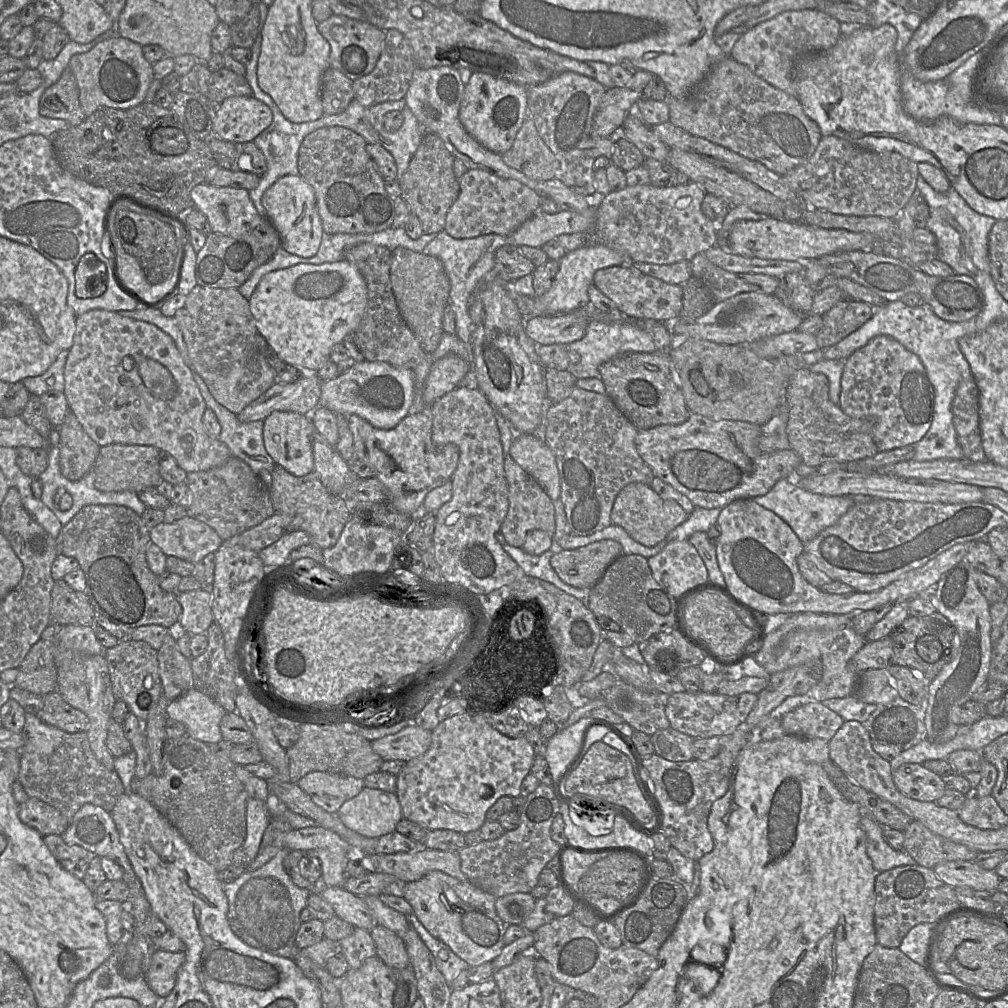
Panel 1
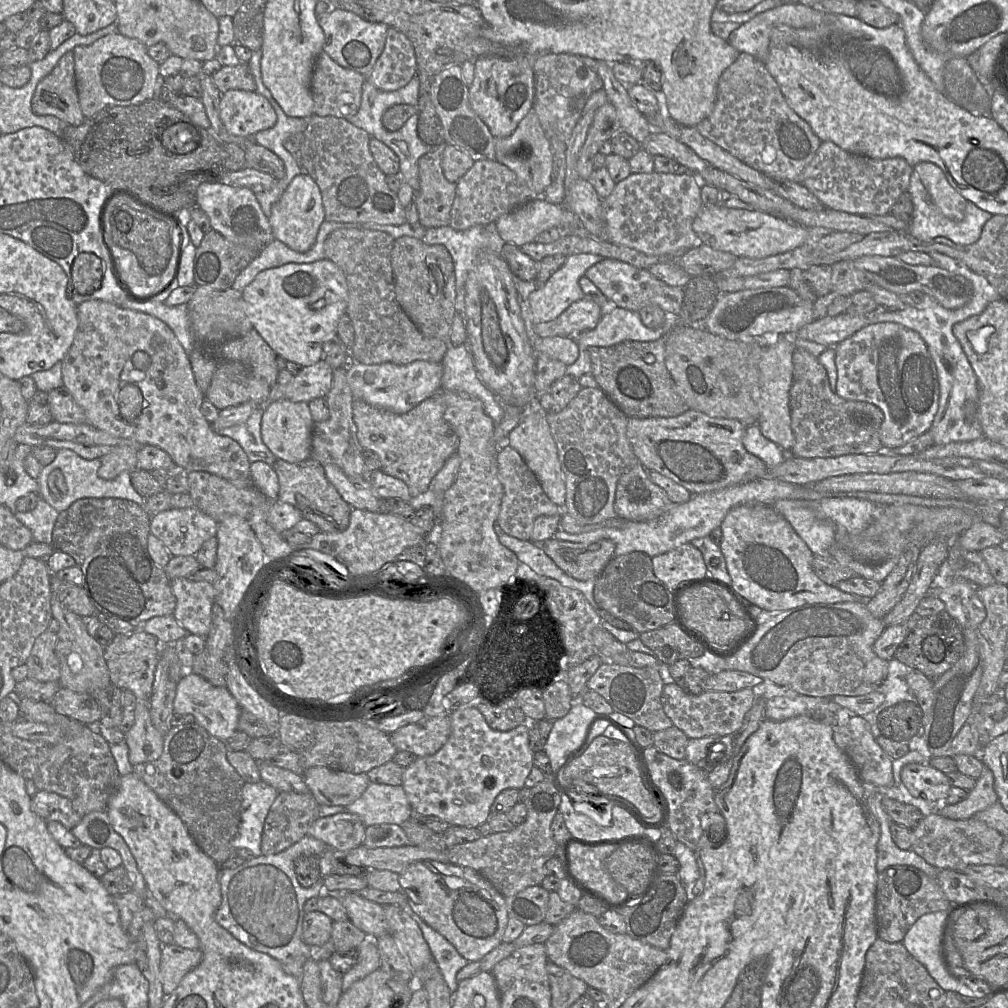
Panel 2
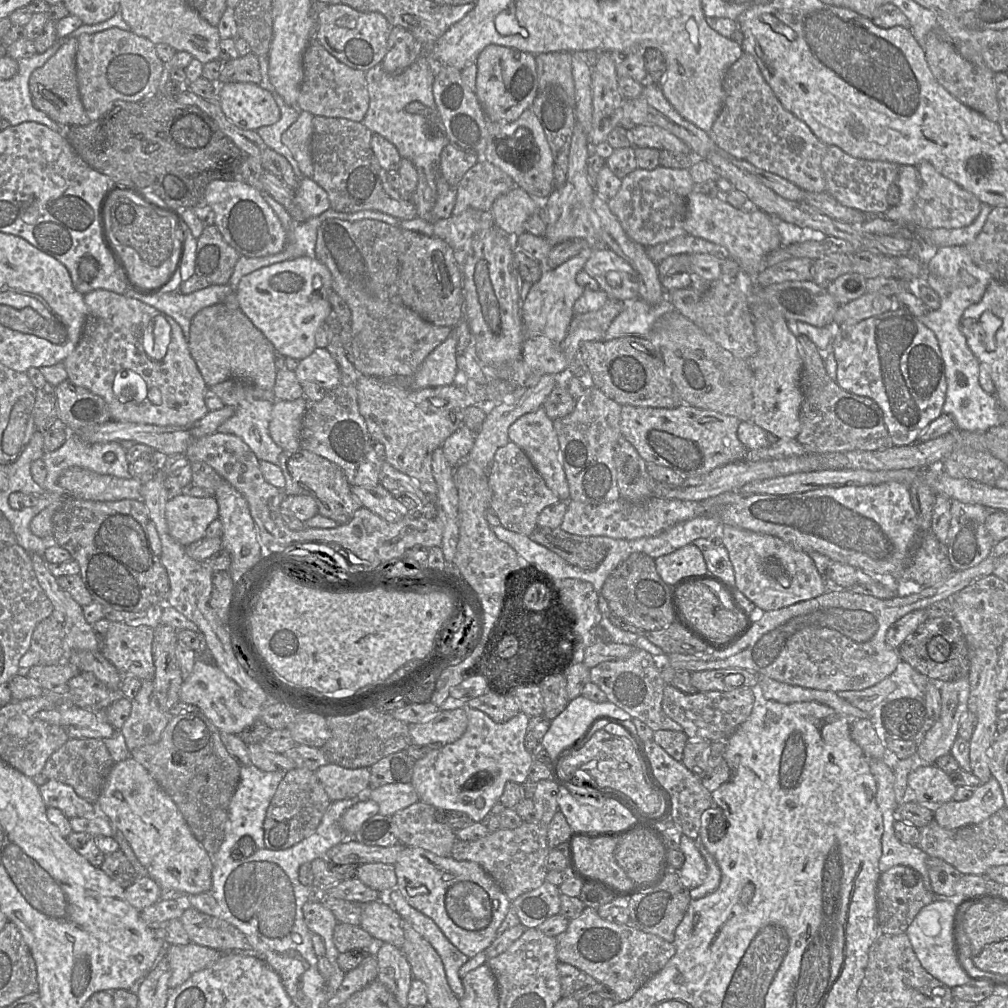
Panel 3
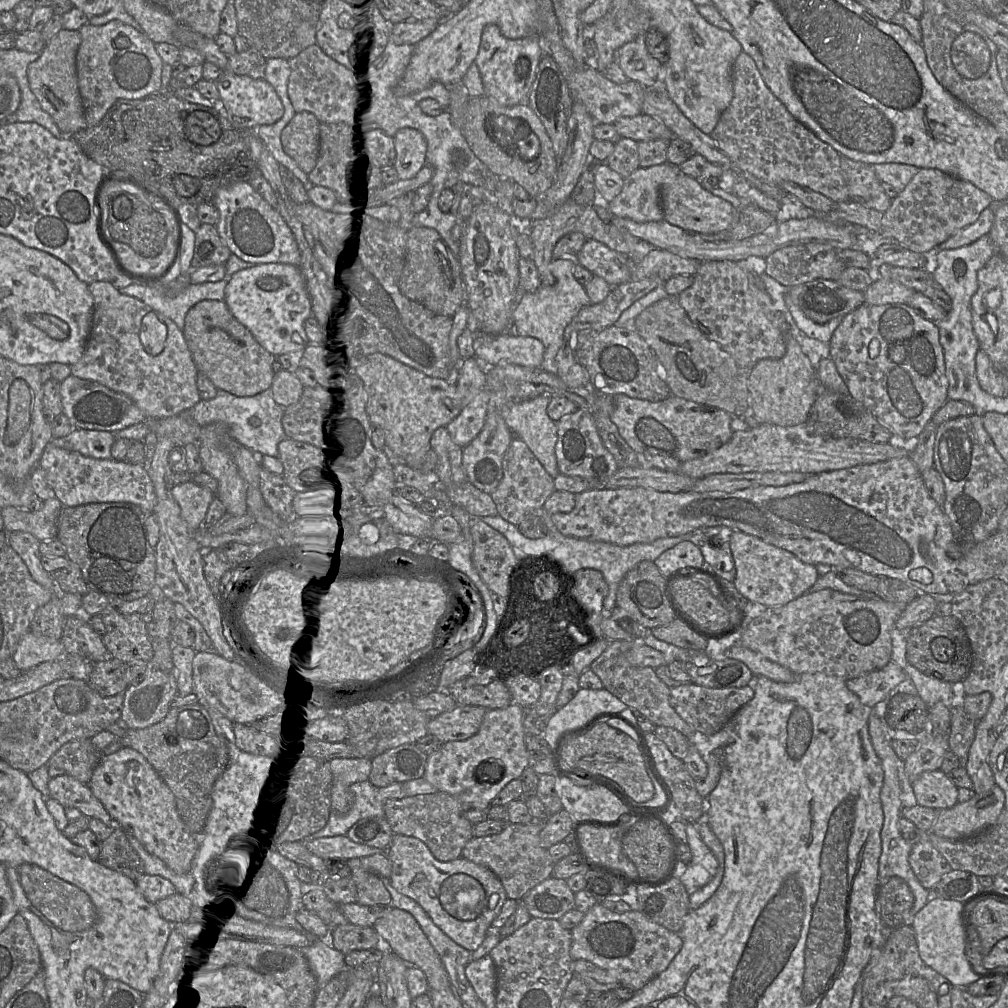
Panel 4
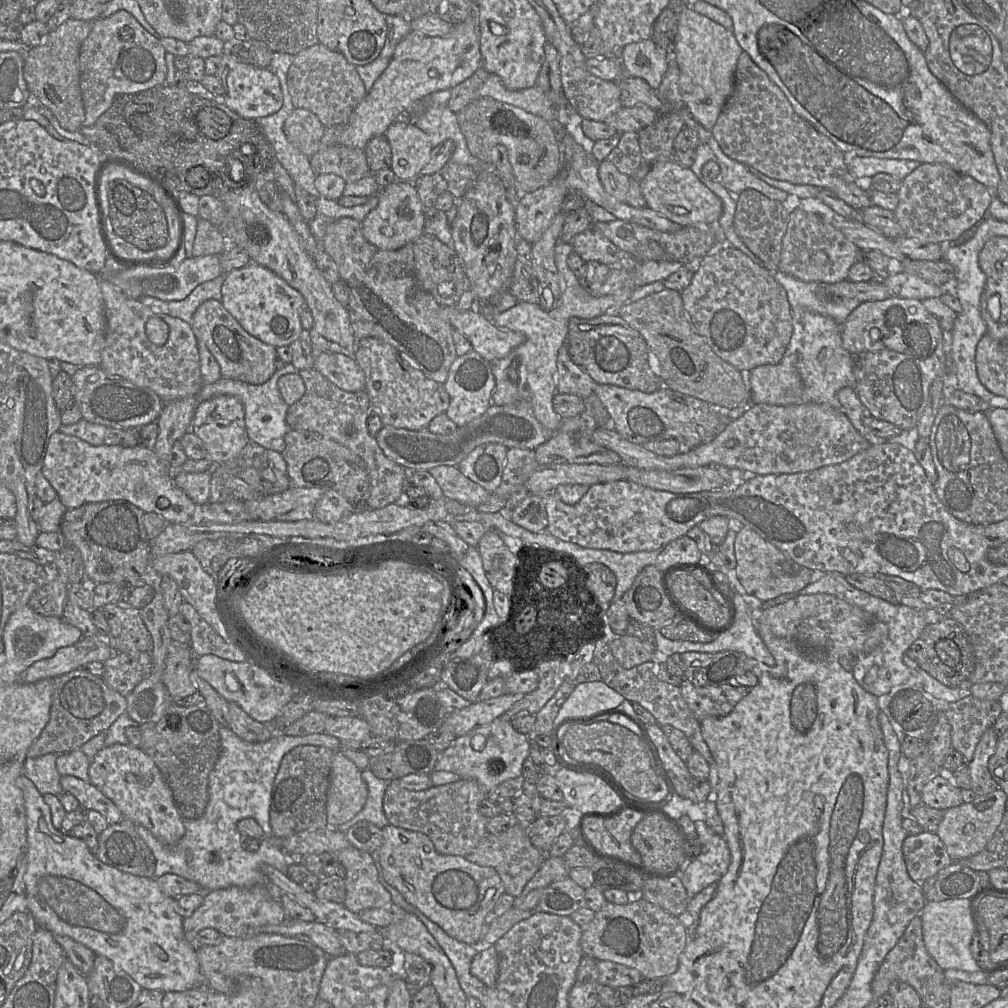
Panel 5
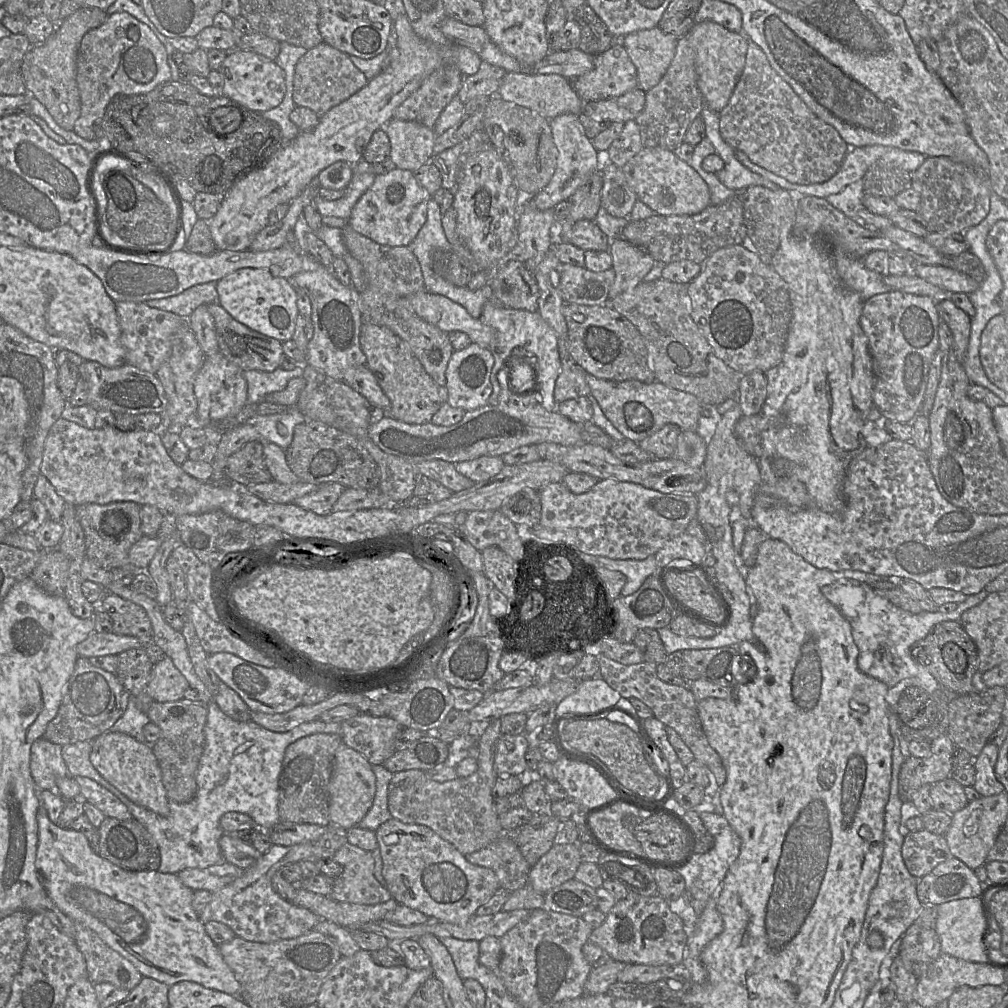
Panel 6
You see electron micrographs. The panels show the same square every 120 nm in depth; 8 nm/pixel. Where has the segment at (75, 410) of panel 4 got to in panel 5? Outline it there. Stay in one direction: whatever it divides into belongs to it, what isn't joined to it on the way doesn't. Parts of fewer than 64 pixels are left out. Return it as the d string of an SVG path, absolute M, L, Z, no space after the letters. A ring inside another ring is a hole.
M79 366L72 375L72 397L78 403L82 418L106 427L140 428L157 421L163 401L152 390L137 386L120 376L112 376L99 366Z

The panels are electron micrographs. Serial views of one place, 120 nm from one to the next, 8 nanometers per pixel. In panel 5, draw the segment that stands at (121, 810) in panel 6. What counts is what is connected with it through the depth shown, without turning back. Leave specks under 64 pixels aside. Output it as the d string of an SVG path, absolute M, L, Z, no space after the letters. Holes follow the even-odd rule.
M63 775L60 784L63 792L72 794L85 809L99 812L109 825L117 824L124 818L117 806L91 783Z

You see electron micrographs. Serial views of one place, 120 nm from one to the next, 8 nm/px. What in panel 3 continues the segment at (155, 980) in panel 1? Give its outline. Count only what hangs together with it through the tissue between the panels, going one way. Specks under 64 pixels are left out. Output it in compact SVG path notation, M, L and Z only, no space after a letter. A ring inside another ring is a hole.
M193 943L167 945L166 956L171 970L168 982L169 989L175 990L194 973L212 966L222 954L215 949Z

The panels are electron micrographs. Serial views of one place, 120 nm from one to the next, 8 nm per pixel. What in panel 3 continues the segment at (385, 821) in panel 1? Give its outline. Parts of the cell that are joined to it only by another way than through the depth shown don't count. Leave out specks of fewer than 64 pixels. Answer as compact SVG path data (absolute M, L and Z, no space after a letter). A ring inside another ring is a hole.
M391 783L375 789L368 787L364 796L375 801L379 805L379 813L387 816L419 801L418 793L411 783Z

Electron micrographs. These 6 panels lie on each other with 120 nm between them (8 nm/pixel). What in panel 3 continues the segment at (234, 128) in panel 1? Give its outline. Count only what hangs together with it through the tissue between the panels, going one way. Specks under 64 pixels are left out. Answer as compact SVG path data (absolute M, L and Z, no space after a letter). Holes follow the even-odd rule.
M233 82L218 85L222 112L236 127L257 131L279 121L280 109L272 94L259 84Z

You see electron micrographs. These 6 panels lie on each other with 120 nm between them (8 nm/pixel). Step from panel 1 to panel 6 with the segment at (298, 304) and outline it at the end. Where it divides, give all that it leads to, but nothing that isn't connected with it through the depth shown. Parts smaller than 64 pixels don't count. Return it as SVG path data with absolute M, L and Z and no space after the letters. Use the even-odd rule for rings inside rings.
M241 268L218 280L216 290L218 303L238 322L280 342L292 339L299 311L296 289L289 279L276 277L263 268Z

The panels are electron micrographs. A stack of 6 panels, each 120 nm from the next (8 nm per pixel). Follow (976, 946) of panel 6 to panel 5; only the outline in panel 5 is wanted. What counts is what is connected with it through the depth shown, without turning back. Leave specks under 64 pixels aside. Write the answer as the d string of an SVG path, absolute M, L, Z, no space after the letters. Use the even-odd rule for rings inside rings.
M968 899L927 901L919 916L922 921L923 941L926 949L943 970L979 971L971 953L973 923L969 913Z

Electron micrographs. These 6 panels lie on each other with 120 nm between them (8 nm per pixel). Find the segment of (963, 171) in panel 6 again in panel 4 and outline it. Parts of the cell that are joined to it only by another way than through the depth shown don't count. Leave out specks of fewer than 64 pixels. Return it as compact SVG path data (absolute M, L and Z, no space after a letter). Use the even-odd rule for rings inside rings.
M921 168L893 200L882 218L882 235L905 248L924 254L958 230L974 223L992 198L969 181L938 169Z

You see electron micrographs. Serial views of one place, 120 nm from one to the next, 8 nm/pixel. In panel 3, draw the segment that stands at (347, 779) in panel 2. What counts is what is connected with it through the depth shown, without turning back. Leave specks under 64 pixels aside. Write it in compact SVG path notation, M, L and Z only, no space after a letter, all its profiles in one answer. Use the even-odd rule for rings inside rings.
M334 763L319 767L315 773L331 801L364 795L371 776L367 767L350 769Z

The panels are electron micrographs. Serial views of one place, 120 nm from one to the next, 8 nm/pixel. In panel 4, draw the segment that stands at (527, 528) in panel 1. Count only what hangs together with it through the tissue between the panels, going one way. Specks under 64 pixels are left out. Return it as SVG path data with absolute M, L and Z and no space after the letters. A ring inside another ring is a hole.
M515 437L504 454L502 469L503 478L491 493L491 498L498 515L517 526L527 513L543 507L545 501L555 491L554 478L548 474L526 443Z

